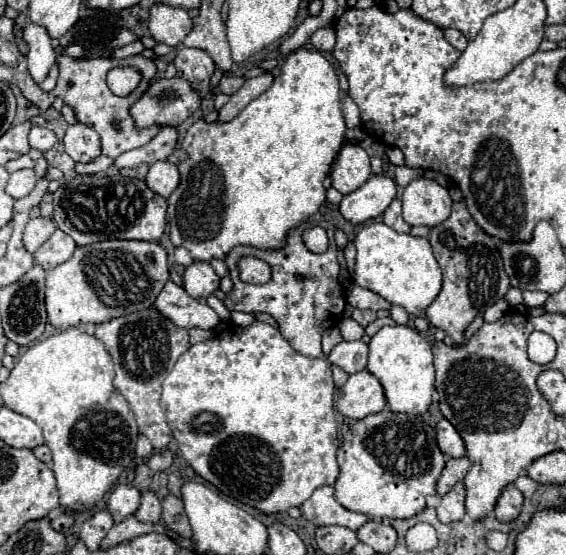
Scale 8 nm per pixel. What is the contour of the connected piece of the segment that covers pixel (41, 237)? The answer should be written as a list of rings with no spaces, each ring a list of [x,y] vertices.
[[[44,216],[32,218],[24,228],[24,246],[26,246],[26,250],[28,252],[38,250],[54,234],[54,230],[56,230],[56,226],[54,226],[52,218],[44,218]]]

